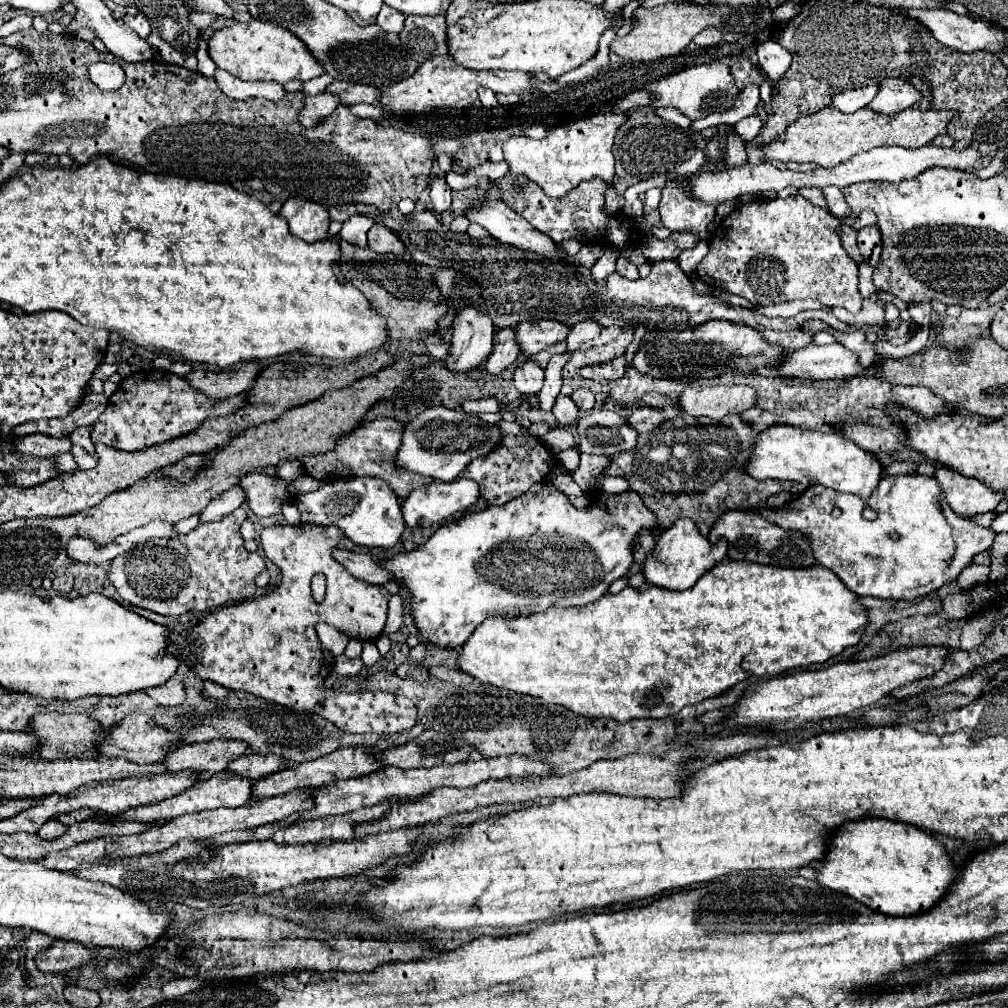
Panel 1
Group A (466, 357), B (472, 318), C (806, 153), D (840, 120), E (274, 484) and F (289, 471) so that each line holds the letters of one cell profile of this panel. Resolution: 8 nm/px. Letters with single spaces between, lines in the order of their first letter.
A B
C D
E
F

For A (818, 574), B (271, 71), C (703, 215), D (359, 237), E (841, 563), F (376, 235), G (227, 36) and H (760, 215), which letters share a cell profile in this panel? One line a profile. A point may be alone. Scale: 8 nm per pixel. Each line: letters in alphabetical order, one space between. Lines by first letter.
A
B G
C
D
E
F
H

